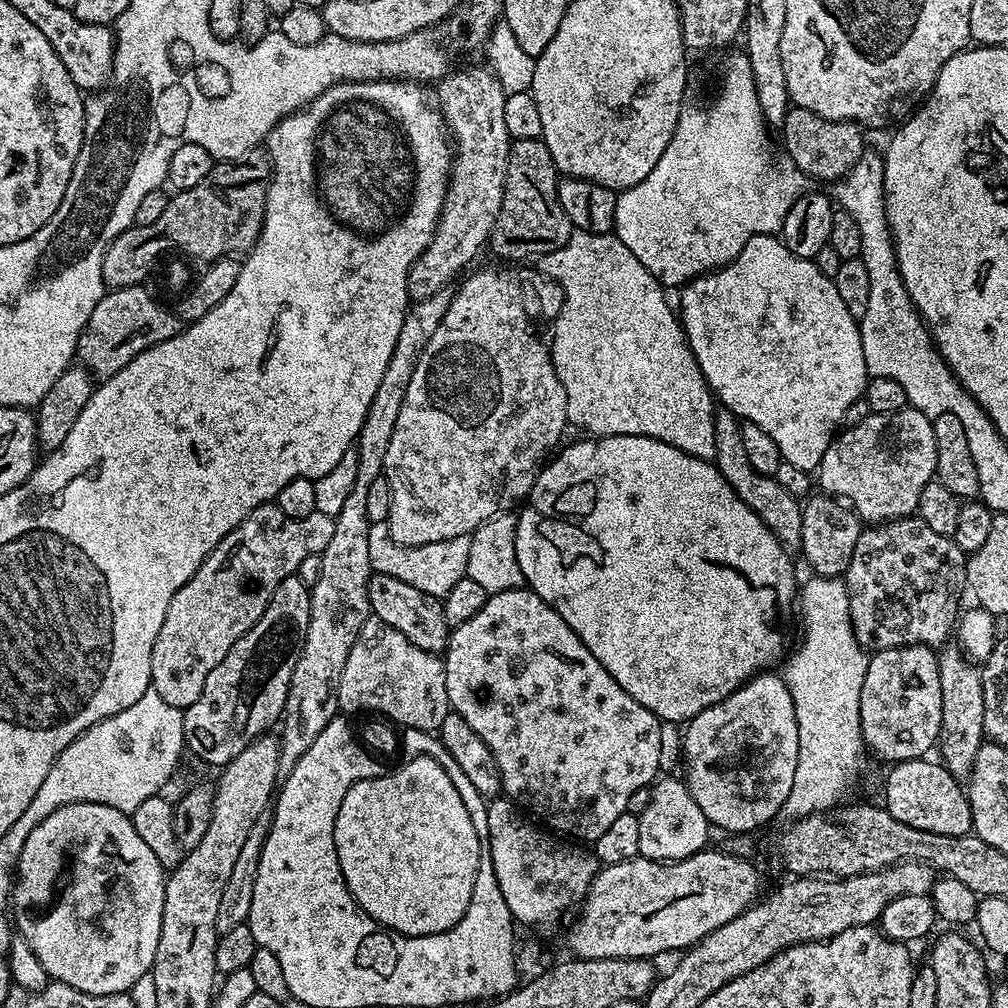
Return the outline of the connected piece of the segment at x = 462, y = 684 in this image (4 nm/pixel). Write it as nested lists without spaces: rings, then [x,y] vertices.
[[[521,586],[505,592],[491,593],[486,606],[482,606],[482,610],[478,610],[478,614],[470,618],[470,622],[462,622],[462,626],[451,629],[451,636],[442,659],[446,674],[446,694],[451,711],[466,718],[474,734],[478,734],[482,742],[490,746],[490,754],[494,754],[494,762],[500,771],[503,795],[519,805],[521,809],[527,810],[533,817],[541,816],[545,820],[543,823],[553,833],[563,834],[565,837],[577,836],[580,839],[577,841],[580,842],[596,841],[598,834],[603,834],[614,823],[614,818],[618,818],[618,814],[626,812],[626,802],[629,801],[630,794],[634,794],[640,788],[649,787],[657,779],[660,772],[658,753],[662,743],[660,733],[662,722],[654,713],[646,710],[646,706],[634,702],[634,698],[630,698],[630,694],[626,694],[626,690],[622,690],[622,686],[614,682],[614,678],[602,666],[602,662],[598,662],[598,658],[594,658],[594,654],[586,650],[578,634],[574,634],[574,630],[570,630],[570,626],[562,622],[560,615],[549,604],[542,602],[542,598],[538,598],[538,594],[534,594],[531,588]]]

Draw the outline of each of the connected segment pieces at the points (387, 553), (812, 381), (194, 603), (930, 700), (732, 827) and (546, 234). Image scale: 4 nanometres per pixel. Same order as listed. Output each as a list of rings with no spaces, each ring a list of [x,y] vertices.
[[[387,523],[374,524],[370,527],[372,571],[398,578],[398,581],[406,582],[407,585],[414,586],[416,590],[443,598],[446,594],[450,594],[451,588],[462,577],[467,576],[466,562],[470,562],[471,542],[471,536],[459,536],[442,542],[430,542],[426,546],[402,546],[394,542],[394,538],[390,538]]]
[[[773,234],[750,238],[750,242],[742,246],[742,254],[738,254],[738,258],[731,260],[724,268],[705,272],[704,275],[689,280],[679,289],[678,295],[680,295],[678,319],[683,327],[684,337],[688,339],[690,350],[708,384],[708,391],[741,421],[766,430],[766,434],[774,438],[774,446],[778,446],[783,463],[798,466],[798,470],[806,470],[809,474],[815,473],[822,462],[822,454],[826,454],[830,442],[834,439],[834,433],[842,425],[842,414],[846,414],[847,408],[863,397],[864,388],[870,379],[866,370],[866,357],[862,354],[860,325],[857,317],[852,316],[850,310],[846,310],[846,302],[842,302],[841,296],[838,295],[835,279],[822,274],[822,270],[818,270],[815,259],[798,258],[784,245],[779,235]]]
[[[275,502],[255,508],[238,527],[230,530],[230,534],[226,534],[226,538],[222,538],[222,542],[218,542],[218,546],[214,546],[214,550],[204,559],[202,566],[198,566],[196,573],[177,590],[174,598],[170,598],[170,606],[166,606],[166,618],[162,618],[162,630],[158,630],[158,638],[154,638],[154,650],[150,654],[151,691],[159,694],[168,705],[181,710],[198,702],[198,694],[202,694],[202,686],[206,686],[206,674],[210,674],[210,670],[214,670],[214,666],[218,666],[218,662],[222,662],[222,658],[226,658],[226,654],[230,654],[230,646],[234,646],[234,642],[238,642],[238,638],[242,638],[242,634],[246,634],[246,630],[250,630],[250,626],[254,626],[254,622],[258,622],[258,618],[262,618],[274,590],[278,590],[281,582],[288,576],[297,575],[300,565],[310,555],[320,555],[321,552],[324,552],[332,535],[334,535],[334,519],[321,512],[314,511],[306,518],[290,518],[286,514],[282,514],[282,510]]]
[[[911,644],[901,648],[891,648],[881,652],[871,653],[866,670],[866,682],[862,682],[862,694],[860,695],[860,734],[864,738],[864,748],[872,751],[880,760],[887,762],[899,762],[901,760],[918,760],[929,755],[928,752],[937,747],[940,738],[940,723],[942,722],[942,682],[938,678],[938,666],[940,661],[937,653],[926,644]]]
[[[761,674],[752,677],[746,681],[738,690],[734,690],[722,702],[718,702],[714,706],[710,706],[706,710],[702,710],[702,714],[698,714],[693,720],[687,721],[686,731],[682,736],[682,764],[688,767],[688,776],[686,775],[686,783],[690,794],[694,798],[694,802],[698,802],[698,806],[702,810],[702,814],[706,814],[709,825],[713,829],[725,828],[728,834],[752,834],[755,828],[763,826],[767,820],[772,820],[783,809],[786,802],[786,794],[790,794],[790,786],[794,786],[794,766],[798,762],[798,742],[796,741],[796,719],[794,718],[794,710],[792,709],[792,699],[790,698],[790,690],[784,685],[783,679],[776,674]]]
[[[543,139],[518,140],[508,149],[502,210],[496,219],[490,248],[504,260],[539,258],[566,246],[574,231],[562,202],[558,202],[556,163]]]

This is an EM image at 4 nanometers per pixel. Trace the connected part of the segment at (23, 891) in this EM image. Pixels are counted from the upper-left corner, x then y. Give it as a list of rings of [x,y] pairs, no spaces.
[[[78,802],[70,806],[62,806],[54,810],[34,830],[30,830],[30,838],[26,838],[26,846],[22,846],[22,854],[18,861],[18,875],[14,880],[14,891],[10,901],[11,907],[16,907],[14,928],[25,942],[38,954],[38,962],[46,966],[46,974],[55,983],[74,986],[74,990],[82,990],[95,996],[109,996],[119,992],[131,993],[134,982],[142,978],[142,974],[152,971],[154,950],[158,950],[158,934],[162,930],[162,906],[164,905],[164,881],[166,870],[154,858],[150,846],[138,838],[138,830],[134,830],[129,813],[114,810],[114,806],[102,806],[94,802]]]

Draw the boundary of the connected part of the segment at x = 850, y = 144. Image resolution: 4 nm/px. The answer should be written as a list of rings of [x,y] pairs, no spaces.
[[[789,107],[786,118],[780,125],[782,140],[786,148],[785,155],[800,172],[809,179],[835,182],[856,165],[863,156],[865,133],[861,125],[850,120],[832,120],[822,118],[805,107]]]

